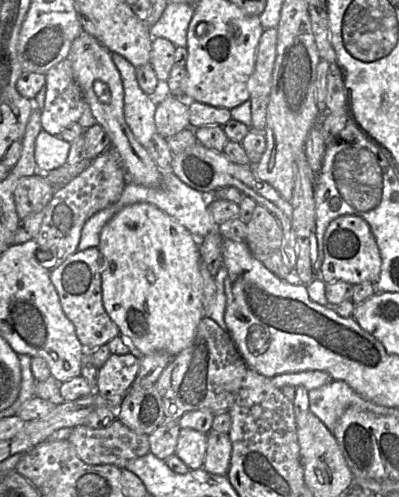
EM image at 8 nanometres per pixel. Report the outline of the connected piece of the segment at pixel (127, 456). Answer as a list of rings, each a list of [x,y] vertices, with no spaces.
[[[119,419],[110,425],[94,429],[86,425],[72,428],[67,440],[74,446],[78,457],[89,465],[115,465],[120,469],[126,468],[127,464],[150,452],[149,435],[137,434]]]

